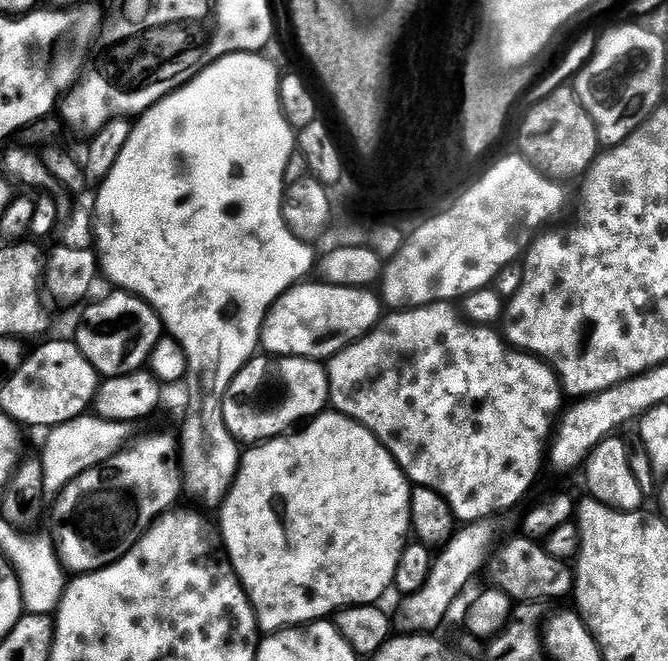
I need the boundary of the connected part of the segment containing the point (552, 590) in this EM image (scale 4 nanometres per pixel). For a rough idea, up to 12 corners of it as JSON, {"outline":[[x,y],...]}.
{"outline":[[519,535],[491,553],[486,576],[513,602],[572,588],[569,565]]}

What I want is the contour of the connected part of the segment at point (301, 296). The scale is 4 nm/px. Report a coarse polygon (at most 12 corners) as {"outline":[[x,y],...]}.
{"outline":[[301,282],[264,319],[269,356],[327,362],[382,319],[375,291]]}

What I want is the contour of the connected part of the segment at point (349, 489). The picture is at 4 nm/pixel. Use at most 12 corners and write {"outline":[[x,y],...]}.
{"outline":[[335,410],[219,505],[261,633],[380,602],[413,485]]}

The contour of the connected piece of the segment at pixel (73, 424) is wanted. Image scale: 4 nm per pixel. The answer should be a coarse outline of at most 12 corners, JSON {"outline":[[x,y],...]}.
{"outline":[[79,416],[51,429],[42,451],[45,493],[129,443],[129,425]]}

